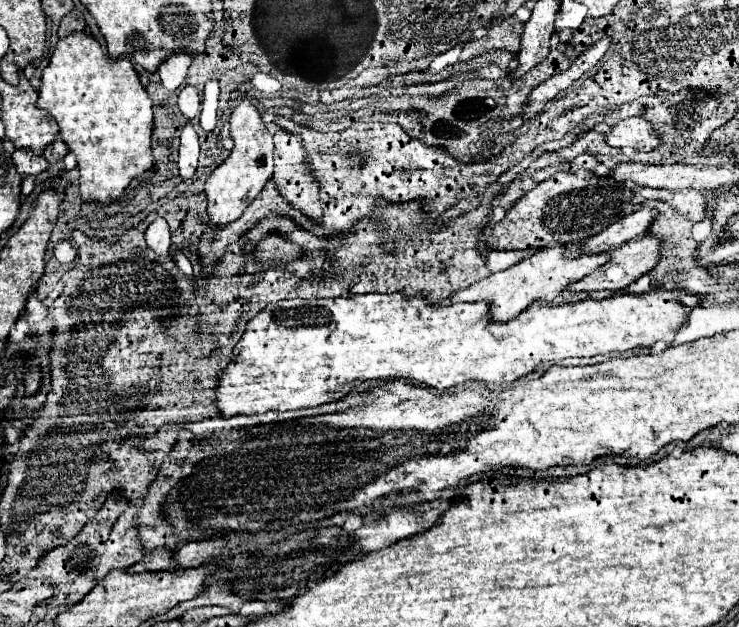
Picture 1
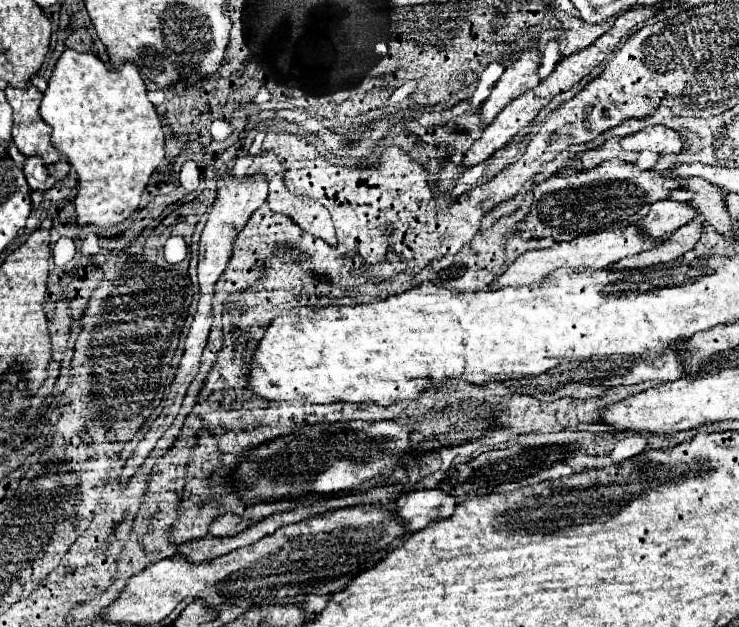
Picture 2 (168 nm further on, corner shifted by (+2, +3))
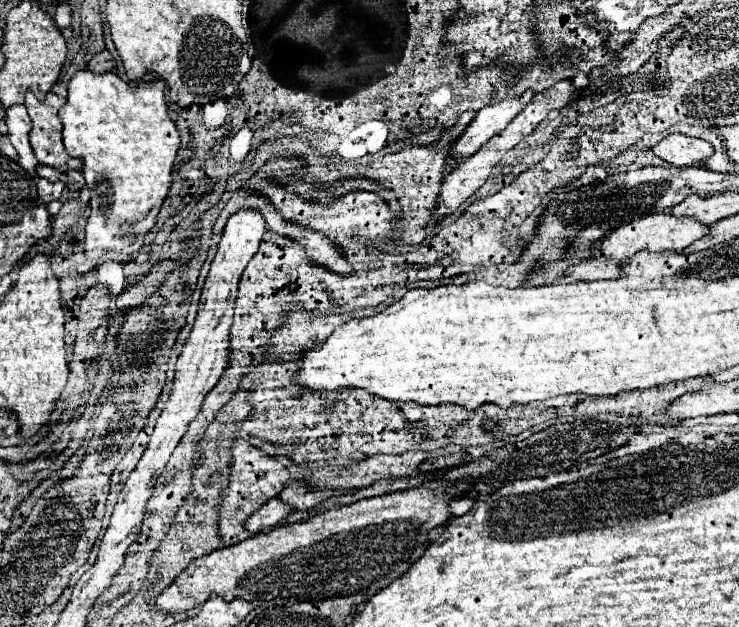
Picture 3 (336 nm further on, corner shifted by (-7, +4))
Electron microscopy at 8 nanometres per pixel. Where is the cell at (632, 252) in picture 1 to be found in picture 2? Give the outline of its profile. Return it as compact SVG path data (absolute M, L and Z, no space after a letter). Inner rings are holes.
M690 220L686 226L680 226L678 230L674 230L670 236L664 236L660 244L656 244L654 248L640 252L632 258L624 258L620 262L614 262L612 266L608 266L614 272L622 272L622 270L640 270L640 268L648 268L648 266L656 266L656 264L666 264L672 262L680 256L684 256L688 250L694 248L694 244L698 242L702 234L702 226L698 220Z

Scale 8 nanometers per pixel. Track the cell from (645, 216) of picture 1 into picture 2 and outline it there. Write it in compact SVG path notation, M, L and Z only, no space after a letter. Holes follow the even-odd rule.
M658 200L650 206L650 212L642 218L642 222L636 228L640 228L642 234L648 234L652 238L662 238L664 234L672 234L672 230L690 222L694 216L696 208L690 204Z

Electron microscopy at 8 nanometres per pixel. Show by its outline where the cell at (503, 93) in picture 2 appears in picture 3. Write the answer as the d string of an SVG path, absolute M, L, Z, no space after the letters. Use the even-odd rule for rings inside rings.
M523 93L521 97L505 99L497 105L489 105L481 109L475 119L469 123L469 127L461 133L461 137L453 145L453 165L457 165L461 159L471 157L477 153L493 135L497 135L501 129L509 125L513 117L517 117L525 105L531 101L533 93Z

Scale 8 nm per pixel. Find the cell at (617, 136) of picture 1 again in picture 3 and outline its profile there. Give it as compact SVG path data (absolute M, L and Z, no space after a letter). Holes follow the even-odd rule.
M673 133L665 137L661 143L657 143L653 147L653 153L665 159L669 165L683 169L691 165L703 165L705 159L711 157L715 151L707 141Z

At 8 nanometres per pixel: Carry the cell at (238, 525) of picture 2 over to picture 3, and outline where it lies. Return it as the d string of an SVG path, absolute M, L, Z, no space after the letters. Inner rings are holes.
M275 497L271 501L267 501L267 505L263 505L263 509L259 509L255 513L255 517L249 519L249 523L245 523L245 529L249 533L269 531L269 529L285 523L291 513L293 513L293 507L283 503L279 497Z

